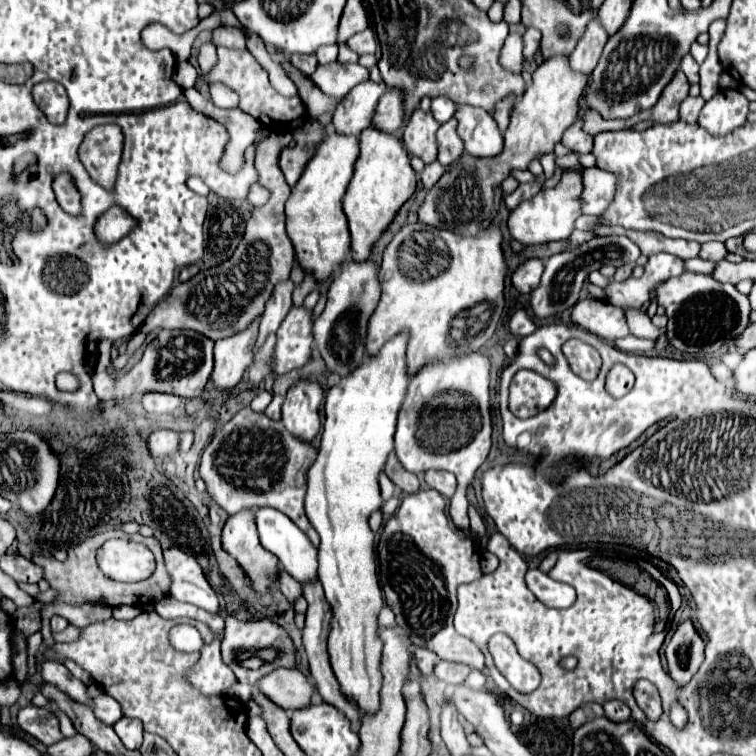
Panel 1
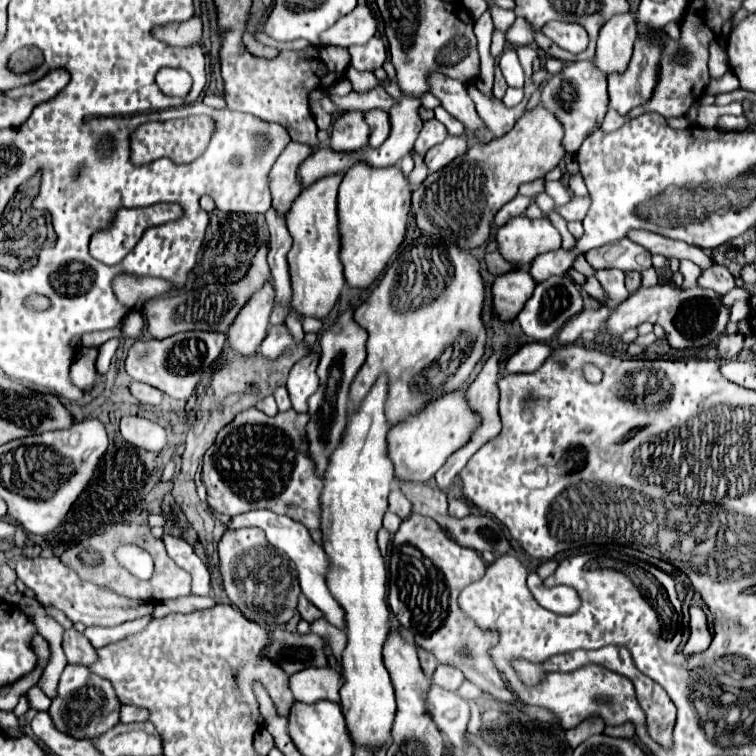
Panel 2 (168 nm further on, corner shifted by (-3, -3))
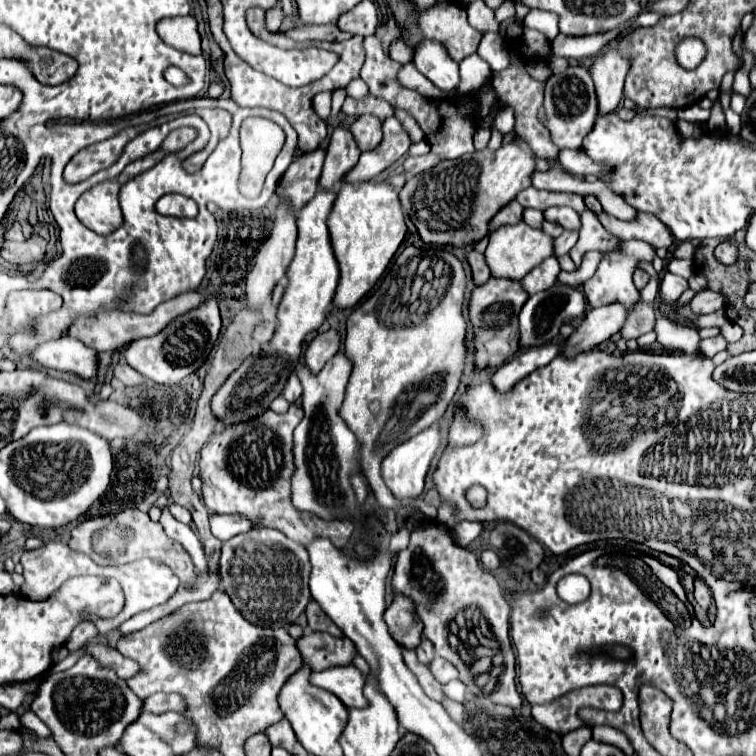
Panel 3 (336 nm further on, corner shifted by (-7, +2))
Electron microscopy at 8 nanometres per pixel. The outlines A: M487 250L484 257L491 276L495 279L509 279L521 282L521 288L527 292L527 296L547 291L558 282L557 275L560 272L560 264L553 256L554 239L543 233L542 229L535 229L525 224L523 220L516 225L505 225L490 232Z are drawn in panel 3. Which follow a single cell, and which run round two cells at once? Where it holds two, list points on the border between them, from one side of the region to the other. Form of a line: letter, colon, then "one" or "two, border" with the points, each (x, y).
A: two, border (552, 256), (548, 256), (535, 266), (521, 281)

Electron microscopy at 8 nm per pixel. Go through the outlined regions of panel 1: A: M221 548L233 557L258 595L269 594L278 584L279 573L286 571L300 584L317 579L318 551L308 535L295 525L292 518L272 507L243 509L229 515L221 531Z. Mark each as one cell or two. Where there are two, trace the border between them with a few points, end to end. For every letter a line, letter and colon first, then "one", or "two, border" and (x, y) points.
A: two, border (253, 510), (252, 519), (255, 523), (259, 542), (278, 559), (283, 570)

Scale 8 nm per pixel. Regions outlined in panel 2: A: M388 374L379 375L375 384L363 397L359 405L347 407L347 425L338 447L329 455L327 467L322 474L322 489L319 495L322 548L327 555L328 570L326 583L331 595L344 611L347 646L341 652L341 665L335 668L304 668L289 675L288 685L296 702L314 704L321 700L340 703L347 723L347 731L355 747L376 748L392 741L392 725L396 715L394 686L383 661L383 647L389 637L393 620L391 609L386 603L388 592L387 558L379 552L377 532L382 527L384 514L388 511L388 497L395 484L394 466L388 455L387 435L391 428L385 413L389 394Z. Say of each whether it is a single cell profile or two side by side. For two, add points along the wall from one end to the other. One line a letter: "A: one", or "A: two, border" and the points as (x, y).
A: two, border (340, 667), (339, 676), (342, 679), (338, 689), (340, 702)

